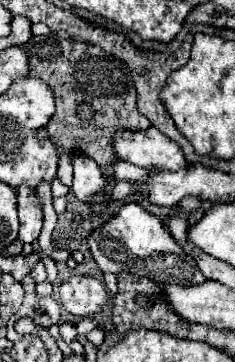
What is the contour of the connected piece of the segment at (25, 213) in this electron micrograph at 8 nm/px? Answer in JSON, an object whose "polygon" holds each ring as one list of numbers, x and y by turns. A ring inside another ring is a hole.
{"polygon":[[28,184,18,186,18,218,20,218,20,232,18,240,34,242,42,230,42,204,36,198,36,190]]}

